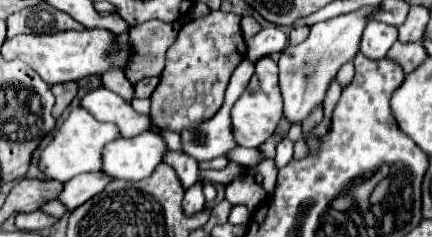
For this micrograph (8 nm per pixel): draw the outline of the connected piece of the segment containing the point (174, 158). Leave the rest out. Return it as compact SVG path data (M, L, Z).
M169 151L169 157L165 157L165 163L177 171L185 189L189 189L193 183L199 181L199 165L197 165L197 161L193 161L193 157L189 157L185 153Z

